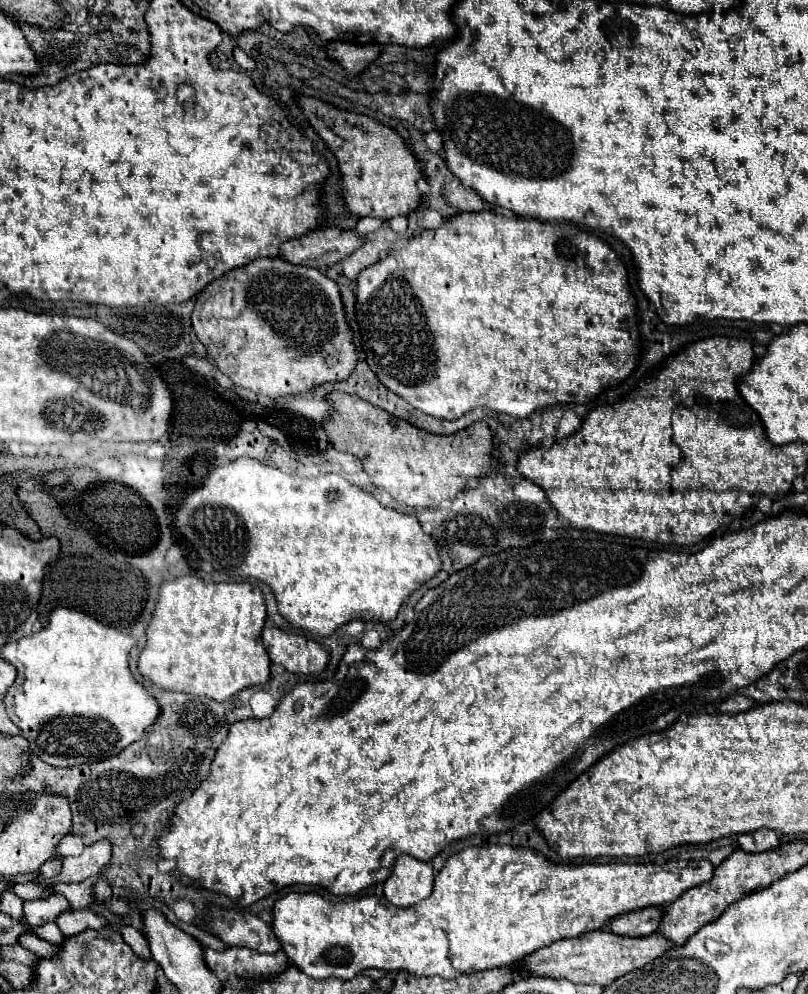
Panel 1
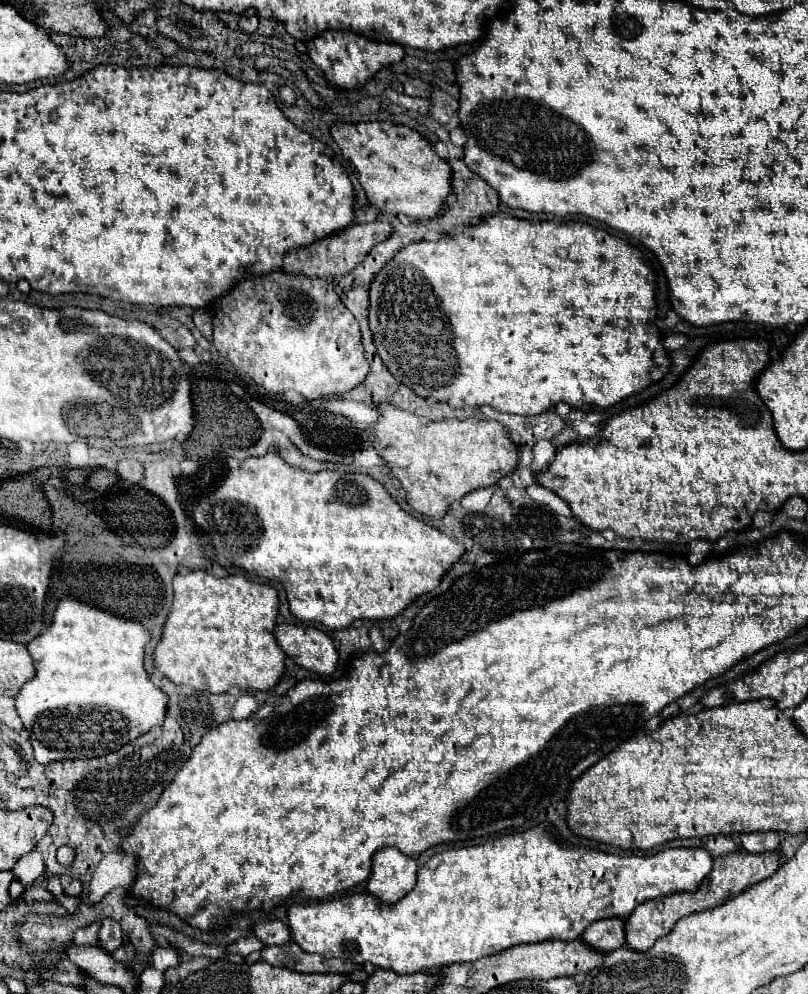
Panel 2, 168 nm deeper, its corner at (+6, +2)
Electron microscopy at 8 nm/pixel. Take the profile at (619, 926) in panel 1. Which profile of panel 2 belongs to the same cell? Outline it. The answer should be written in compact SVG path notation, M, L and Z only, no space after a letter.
M624 918L616 920L598 920L596 924L590 924L584 932L584 940L592 948L598 948L600 952L612 952L616 948L626 946L624 944Z

